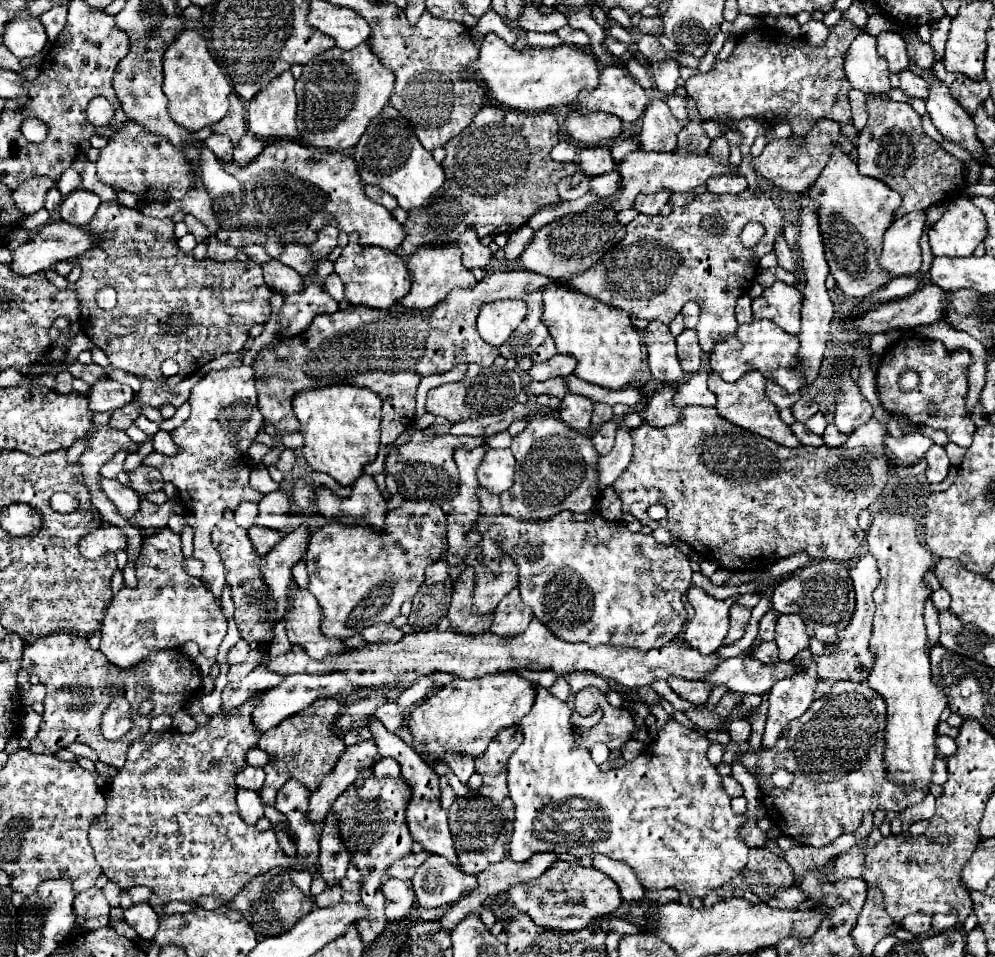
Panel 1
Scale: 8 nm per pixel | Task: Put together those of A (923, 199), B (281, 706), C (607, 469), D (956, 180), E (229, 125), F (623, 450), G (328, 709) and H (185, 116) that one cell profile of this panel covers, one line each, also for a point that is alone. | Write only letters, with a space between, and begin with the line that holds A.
A D
B
C F
E
G
H

